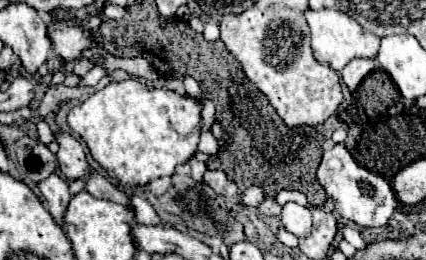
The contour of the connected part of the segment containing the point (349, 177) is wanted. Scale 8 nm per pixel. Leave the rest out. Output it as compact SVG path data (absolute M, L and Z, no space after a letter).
M336 143L324 151L322 163L318 167L318 181L326 189L328 197L334 199L338 213L362 227L384 227L396 209L396 195L388 181L360 167L344 143Z

